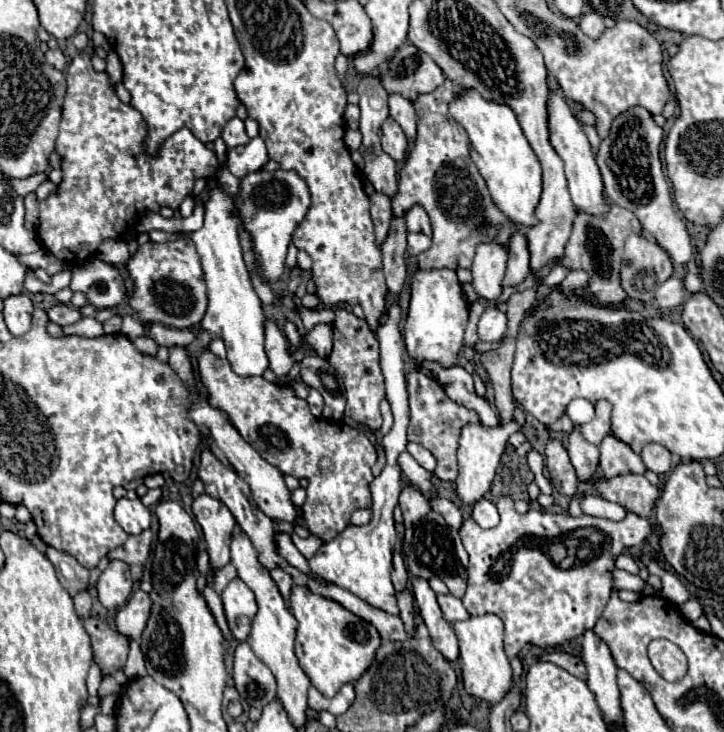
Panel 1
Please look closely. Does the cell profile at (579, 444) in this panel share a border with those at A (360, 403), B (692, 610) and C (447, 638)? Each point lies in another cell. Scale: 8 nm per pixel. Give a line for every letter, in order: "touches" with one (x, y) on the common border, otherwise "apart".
A: apart
B: apart
C: apart

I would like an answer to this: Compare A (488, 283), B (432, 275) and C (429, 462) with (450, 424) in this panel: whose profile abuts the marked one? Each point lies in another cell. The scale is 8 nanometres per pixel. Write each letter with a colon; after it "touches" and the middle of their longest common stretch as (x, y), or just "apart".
A: apart
B: touches (423, 373)
C: touches (427, 450)

